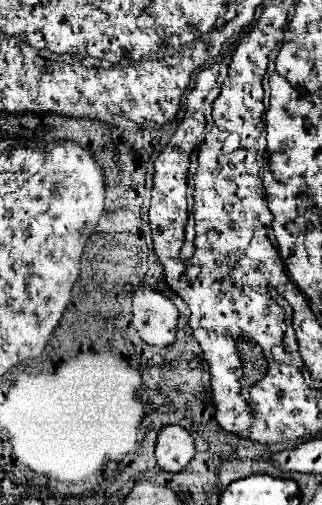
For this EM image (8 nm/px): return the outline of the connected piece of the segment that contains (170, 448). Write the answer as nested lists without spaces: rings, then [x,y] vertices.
[[[166,426],[158,434],[156,462],[164,472],[180,472],[194,456],[194,440],[182,426]]]

